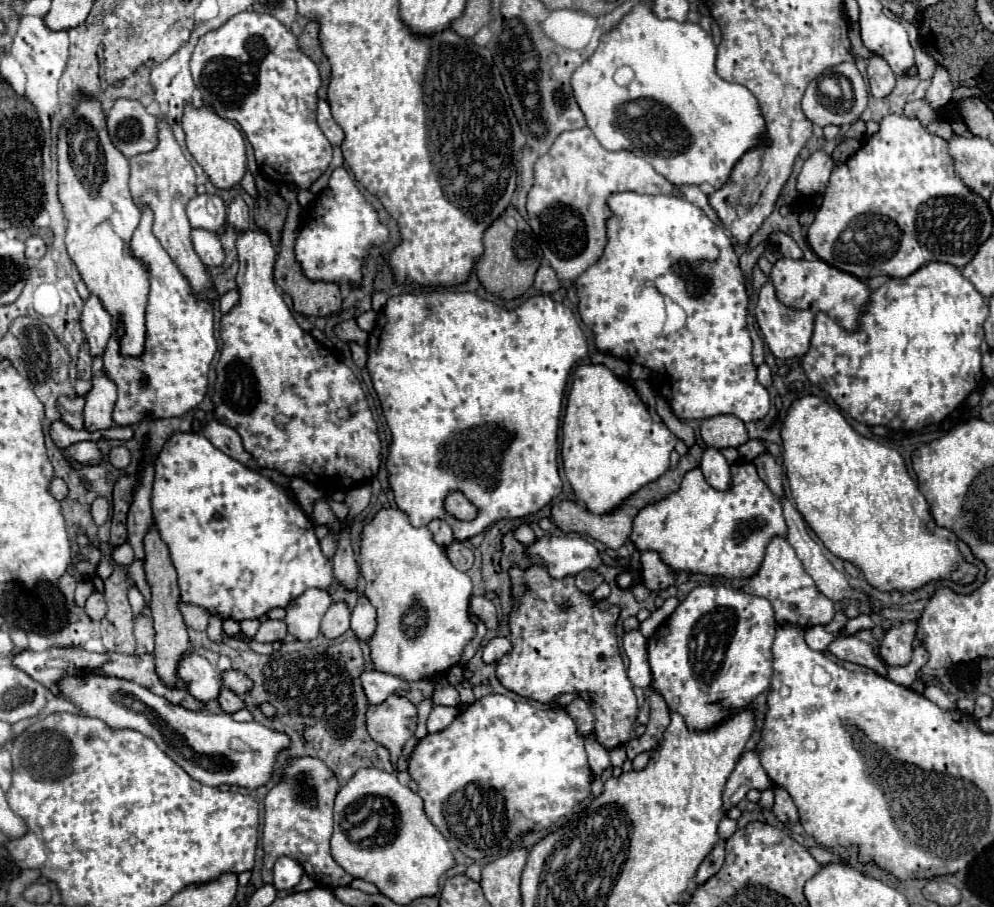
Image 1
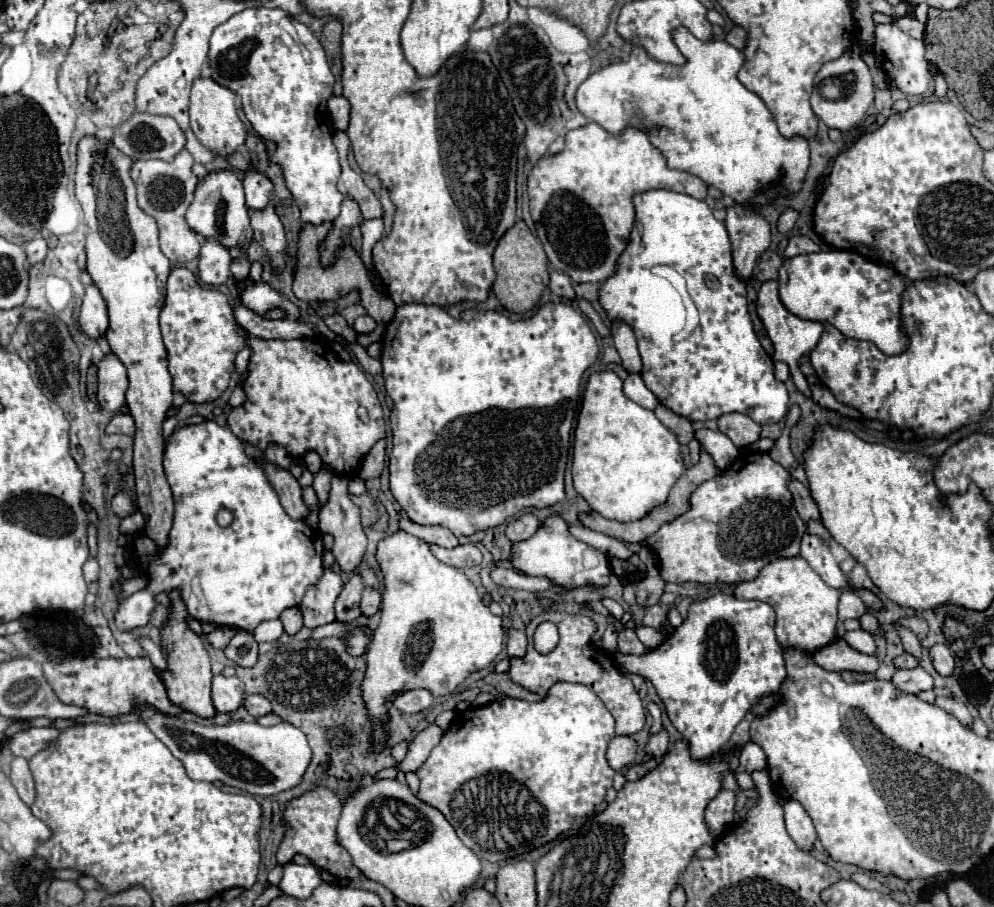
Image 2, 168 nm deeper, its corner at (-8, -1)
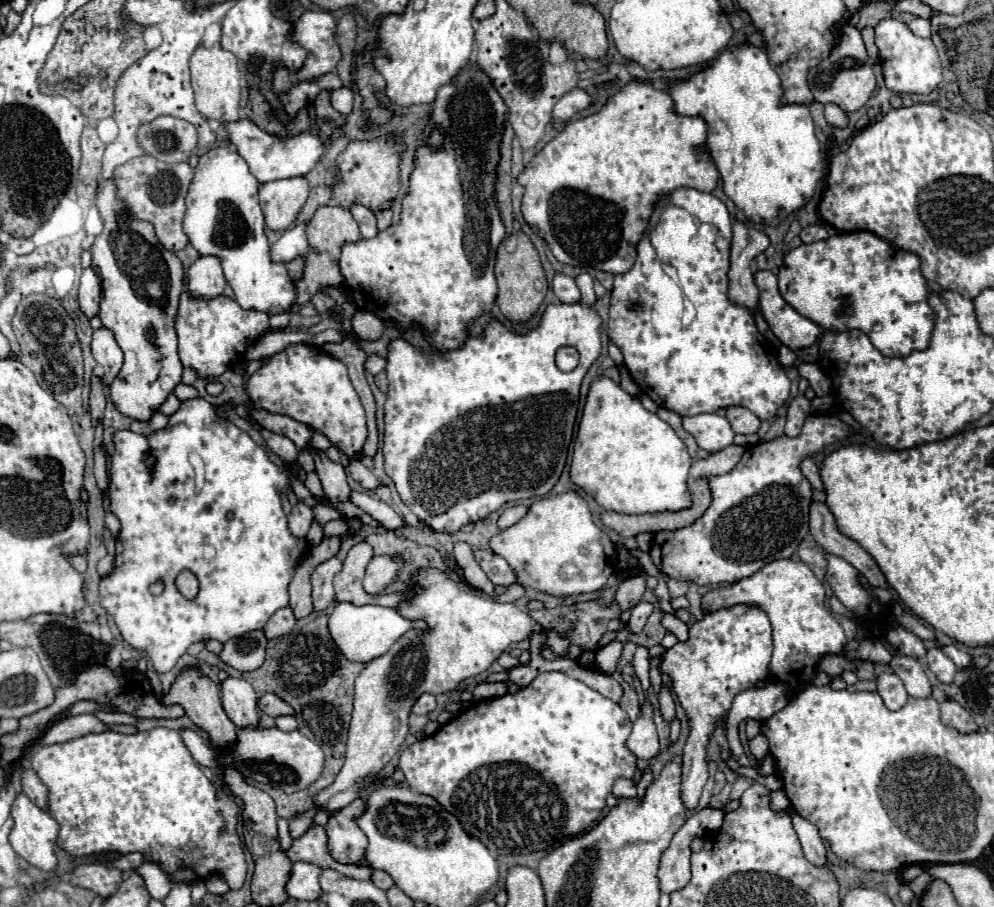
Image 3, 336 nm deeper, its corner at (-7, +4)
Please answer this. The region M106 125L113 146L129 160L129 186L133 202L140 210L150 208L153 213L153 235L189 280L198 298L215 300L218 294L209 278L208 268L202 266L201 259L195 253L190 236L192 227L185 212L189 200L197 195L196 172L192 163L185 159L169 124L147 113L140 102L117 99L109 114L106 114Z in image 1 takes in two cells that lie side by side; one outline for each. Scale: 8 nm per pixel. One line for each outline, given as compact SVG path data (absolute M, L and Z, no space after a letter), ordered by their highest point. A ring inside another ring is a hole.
M117 99L106 114L106 125L113 146L128 160L157 148L158 117L147 113L140 102Z
M158 120L158 145L156 150L129 158L130 164L130 193L136 207L150 208L153 213L152 233L161 242L161 246L171 259L176 263L183 276L198 298L215 300L218 294L214 284L209 278L208 268L202 266L201 259L193 248L189 219L185 212L187 203L196 197L195 186L196 172L192 163L189 163L181 151L173 131L166 121Z

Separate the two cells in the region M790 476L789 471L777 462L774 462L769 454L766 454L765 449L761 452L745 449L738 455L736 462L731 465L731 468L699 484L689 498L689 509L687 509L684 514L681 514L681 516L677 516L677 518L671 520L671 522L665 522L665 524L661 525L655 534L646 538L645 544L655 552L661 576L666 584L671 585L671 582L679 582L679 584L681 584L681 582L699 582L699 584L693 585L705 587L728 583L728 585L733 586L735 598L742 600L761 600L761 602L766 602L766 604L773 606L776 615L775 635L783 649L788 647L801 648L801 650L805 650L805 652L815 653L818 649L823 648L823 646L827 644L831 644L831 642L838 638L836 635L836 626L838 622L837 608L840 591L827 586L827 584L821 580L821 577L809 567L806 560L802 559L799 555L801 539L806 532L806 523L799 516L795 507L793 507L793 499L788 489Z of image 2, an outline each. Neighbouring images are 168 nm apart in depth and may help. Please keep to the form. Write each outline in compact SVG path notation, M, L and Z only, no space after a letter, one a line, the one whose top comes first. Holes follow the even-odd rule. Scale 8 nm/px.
M745 449L731 468L699 484L689 498L689 509L671 522L665 522L645 541L655 552L661 576L666 584L699 582L693 585L705 587L728 583L734 586L754 580L759 571L776 558L799 555L806 523L793 507L793 499L788 489L790 476L789 471L774 462L765 449L761 452Z
M800 555L776 558L765 565L754 580L733 586L735 598L761 600L773 606L776 615L775 635L784 648L801 648L815 653L838 638L836 626L840 591L827 586Z

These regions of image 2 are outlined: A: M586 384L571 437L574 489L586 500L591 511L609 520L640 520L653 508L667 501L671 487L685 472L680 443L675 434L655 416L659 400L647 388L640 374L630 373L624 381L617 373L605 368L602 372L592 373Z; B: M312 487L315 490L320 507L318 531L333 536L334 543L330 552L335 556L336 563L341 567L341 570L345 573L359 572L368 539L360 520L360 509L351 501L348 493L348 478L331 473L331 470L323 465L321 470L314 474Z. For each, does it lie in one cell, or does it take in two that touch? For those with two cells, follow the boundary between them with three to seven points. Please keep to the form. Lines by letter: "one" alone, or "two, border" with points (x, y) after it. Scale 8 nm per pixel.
A: two, border (623, 380), (622, 391), (630, 399), (653, 411)
B: two, border (334, 474), (330, 481), (328, 498), (320, 507)

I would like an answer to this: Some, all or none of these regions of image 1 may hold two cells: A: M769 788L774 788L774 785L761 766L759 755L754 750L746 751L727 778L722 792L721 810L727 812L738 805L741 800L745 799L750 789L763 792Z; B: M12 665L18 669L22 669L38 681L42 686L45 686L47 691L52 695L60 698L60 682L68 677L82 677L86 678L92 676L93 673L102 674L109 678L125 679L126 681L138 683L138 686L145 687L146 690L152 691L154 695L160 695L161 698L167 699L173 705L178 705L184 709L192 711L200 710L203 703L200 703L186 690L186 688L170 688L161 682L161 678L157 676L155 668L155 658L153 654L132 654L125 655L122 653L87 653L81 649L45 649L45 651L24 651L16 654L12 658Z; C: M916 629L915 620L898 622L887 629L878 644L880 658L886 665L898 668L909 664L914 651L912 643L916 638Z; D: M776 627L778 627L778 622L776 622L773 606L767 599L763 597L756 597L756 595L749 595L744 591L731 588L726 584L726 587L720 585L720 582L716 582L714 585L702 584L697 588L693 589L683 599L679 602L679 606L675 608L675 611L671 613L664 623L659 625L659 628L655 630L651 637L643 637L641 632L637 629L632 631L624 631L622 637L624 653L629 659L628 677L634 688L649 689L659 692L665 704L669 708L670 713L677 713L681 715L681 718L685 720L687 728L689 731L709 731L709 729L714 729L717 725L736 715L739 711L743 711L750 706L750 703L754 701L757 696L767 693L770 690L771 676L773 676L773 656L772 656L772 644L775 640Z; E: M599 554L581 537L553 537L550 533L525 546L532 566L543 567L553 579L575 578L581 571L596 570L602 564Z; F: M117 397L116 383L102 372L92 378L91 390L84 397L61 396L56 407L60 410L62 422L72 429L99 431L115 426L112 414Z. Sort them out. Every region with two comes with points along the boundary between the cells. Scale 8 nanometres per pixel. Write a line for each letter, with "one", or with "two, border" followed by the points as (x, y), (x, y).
A: one
B: one
C: one
D: two, border (647, 639), (647, 660), (652, 676), (649, 688)
E: one
F: two, border (84, 396), (82, 408), (84, 427)

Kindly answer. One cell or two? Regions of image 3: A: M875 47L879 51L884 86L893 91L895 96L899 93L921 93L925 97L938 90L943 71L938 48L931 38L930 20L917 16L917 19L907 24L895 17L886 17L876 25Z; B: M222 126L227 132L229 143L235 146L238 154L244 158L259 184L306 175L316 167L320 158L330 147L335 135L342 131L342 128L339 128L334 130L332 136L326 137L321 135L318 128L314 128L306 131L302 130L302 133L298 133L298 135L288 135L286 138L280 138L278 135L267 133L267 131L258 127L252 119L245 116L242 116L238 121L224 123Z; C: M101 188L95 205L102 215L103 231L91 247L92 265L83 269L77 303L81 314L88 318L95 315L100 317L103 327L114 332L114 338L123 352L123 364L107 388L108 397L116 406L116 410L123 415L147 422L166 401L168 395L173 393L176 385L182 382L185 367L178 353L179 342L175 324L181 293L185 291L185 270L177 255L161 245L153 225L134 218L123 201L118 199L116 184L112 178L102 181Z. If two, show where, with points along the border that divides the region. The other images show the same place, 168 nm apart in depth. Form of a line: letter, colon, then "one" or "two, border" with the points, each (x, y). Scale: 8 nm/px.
A: two, border (908, 24), (918, 36), (930, 38)
B: one
C: two, border (91, 266), (100, 282), (101, 295), (98, 303), (98, 314)

